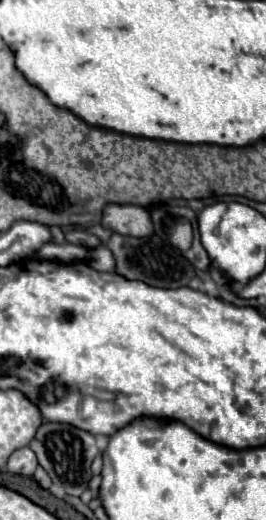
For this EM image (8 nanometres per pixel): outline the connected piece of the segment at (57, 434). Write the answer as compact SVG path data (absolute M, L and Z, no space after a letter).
M42 421L34 439L30 441L30 449L36 453L38 463L44 467L44 471L50 475L50 479L56 487L60 487L68 495L76 495L76 497L88 489L88 481L92 479L90 465L92 465L92 459L100 453L92 433L82 431L68 423Z

